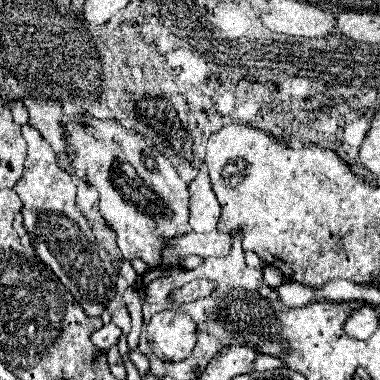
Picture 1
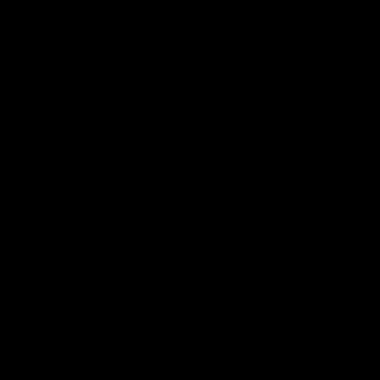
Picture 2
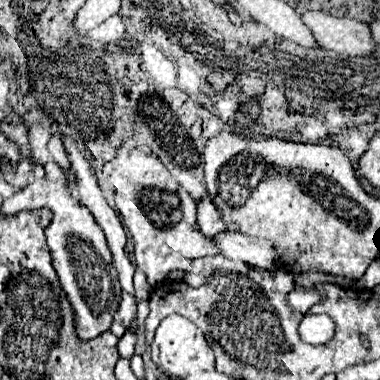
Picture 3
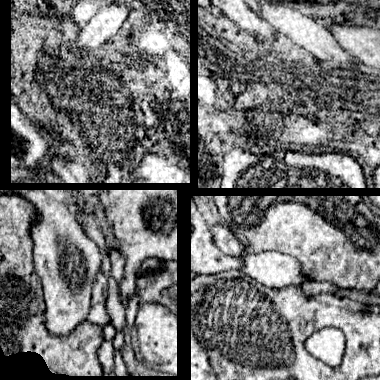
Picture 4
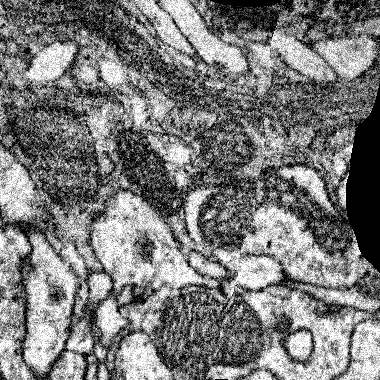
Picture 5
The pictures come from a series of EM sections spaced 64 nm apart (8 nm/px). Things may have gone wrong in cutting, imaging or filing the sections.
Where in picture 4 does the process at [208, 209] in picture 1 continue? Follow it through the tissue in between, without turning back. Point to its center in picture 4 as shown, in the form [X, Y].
[224, 238]

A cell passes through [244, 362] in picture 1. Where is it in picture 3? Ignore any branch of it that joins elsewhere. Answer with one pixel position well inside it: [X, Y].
[174, 350]

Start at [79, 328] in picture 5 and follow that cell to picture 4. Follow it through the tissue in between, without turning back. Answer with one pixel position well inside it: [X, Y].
[99, 316]

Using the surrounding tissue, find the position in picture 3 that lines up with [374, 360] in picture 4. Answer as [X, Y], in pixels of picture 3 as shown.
[365, 346]

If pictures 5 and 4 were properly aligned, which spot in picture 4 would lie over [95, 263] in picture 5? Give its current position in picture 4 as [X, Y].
[113, 237]

